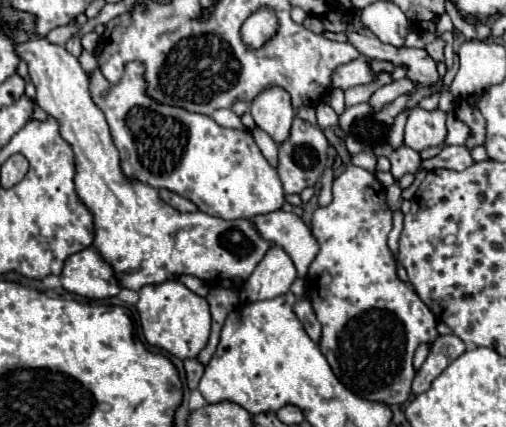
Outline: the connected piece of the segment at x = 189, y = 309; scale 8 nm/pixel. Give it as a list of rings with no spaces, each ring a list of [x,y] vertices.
[[[168,280],[160,286],[144,286],[140,290],[140,300],[136,304],[136,310],[140,314],[140,324],[142,324],[146,342],[180,360],[196,358],[198,352],[208,342],[210,310],[208,310],[206,298],[196,296],[176,280]]]

